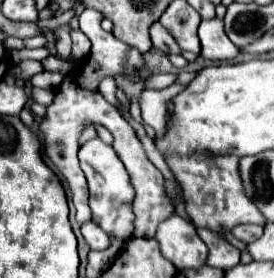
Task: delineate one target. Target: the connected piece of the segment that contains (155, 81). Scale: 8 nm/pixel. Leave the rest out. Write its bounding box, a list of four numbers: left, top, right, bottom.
[146,75,176,89]

